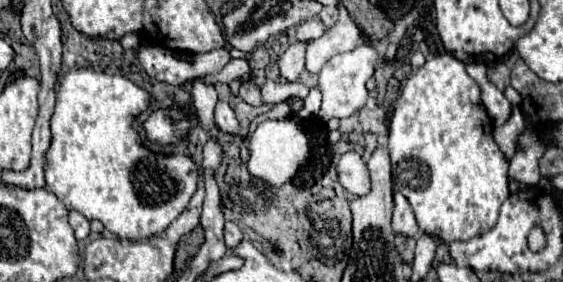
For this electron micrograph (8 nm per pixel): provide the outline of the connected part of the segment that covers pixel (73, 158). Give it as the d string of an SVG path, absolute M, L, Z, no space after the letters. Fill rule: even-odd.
M88 68L68 72L56 92L56 108L50 120L52 144L46 152L46 182L68 210L78 210L88 220L98 218L104 228L120 238L144 240L162 232L188 206L198 186L196 164L186 156L160 156L140 146L132 130L134 118L148 106L150 94L124 76L108 76Z

